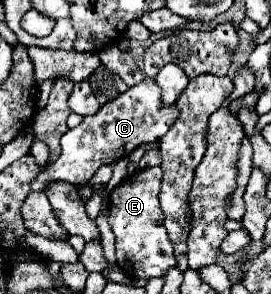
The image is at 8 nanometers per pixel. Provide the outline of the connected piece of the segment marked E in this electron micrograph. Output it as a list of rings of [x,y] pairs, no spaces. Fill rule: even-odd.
[[[147,167],[125,177],[109,195],[109,225],[117,237],[117,265],[133,277],[163,277],[171,267],[177,267],[173,243],[163,225],[159,187],[161,167]]]

